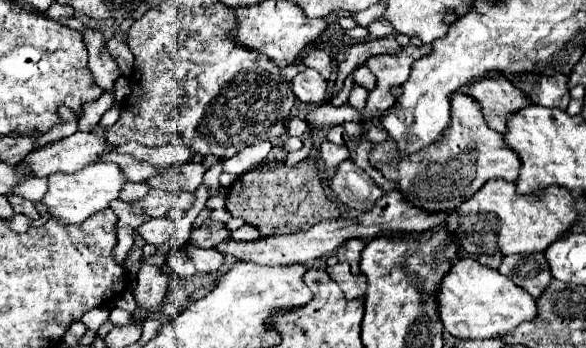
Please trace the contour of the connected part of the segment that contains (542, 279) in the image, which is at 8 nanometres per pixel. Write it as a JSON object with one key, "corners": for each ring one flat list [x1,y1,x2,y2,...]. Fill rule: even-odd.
{"corners":[[543,253,503,257,499,273,509,277,515,285,523,287,525,291,529,291,531,297,537,299,553,279,549,275,549,265,545,263,543,257,545,257]]}

